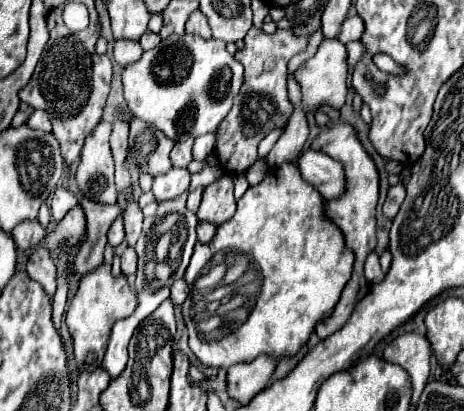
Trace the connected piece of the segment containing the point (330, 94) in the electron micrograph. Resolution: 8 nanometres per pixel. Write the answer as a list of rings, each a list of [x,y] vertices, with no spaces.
[[[324,40],[318,46],[318,52],[306,60],[296,72],[294,78],[300,84],[302,90],[302,102],[306,104],[308,112],[316,112],[322,104],[328,104],[330,108],[340,110],[346,102],[346,76],[348,76],[348,68],[346,68],[346,46],[342,42],[334,40]]]

